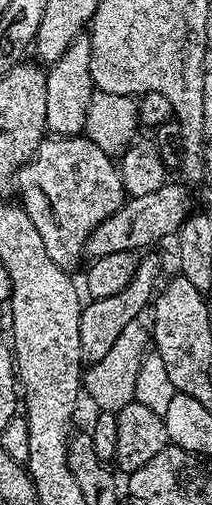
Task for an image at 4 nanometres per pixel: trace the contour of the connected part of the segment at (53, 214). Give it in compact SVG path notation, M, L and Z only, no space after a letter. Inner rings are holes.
M84 134L51 135L43 139L42 145L34 152L34 157L18 172L16 188L17 191L22 191L21 207L25 208L28 218L32 218L36 230L40 230L40 238L56 266L74 270L78 259L83 259L86 243L92 232L106 218L116 214L116 210L120 210L124 202L122 175L118 172L118 164L110 160L113 160L111 153L100 150L100 146L96 146L96 142L92 142Z

